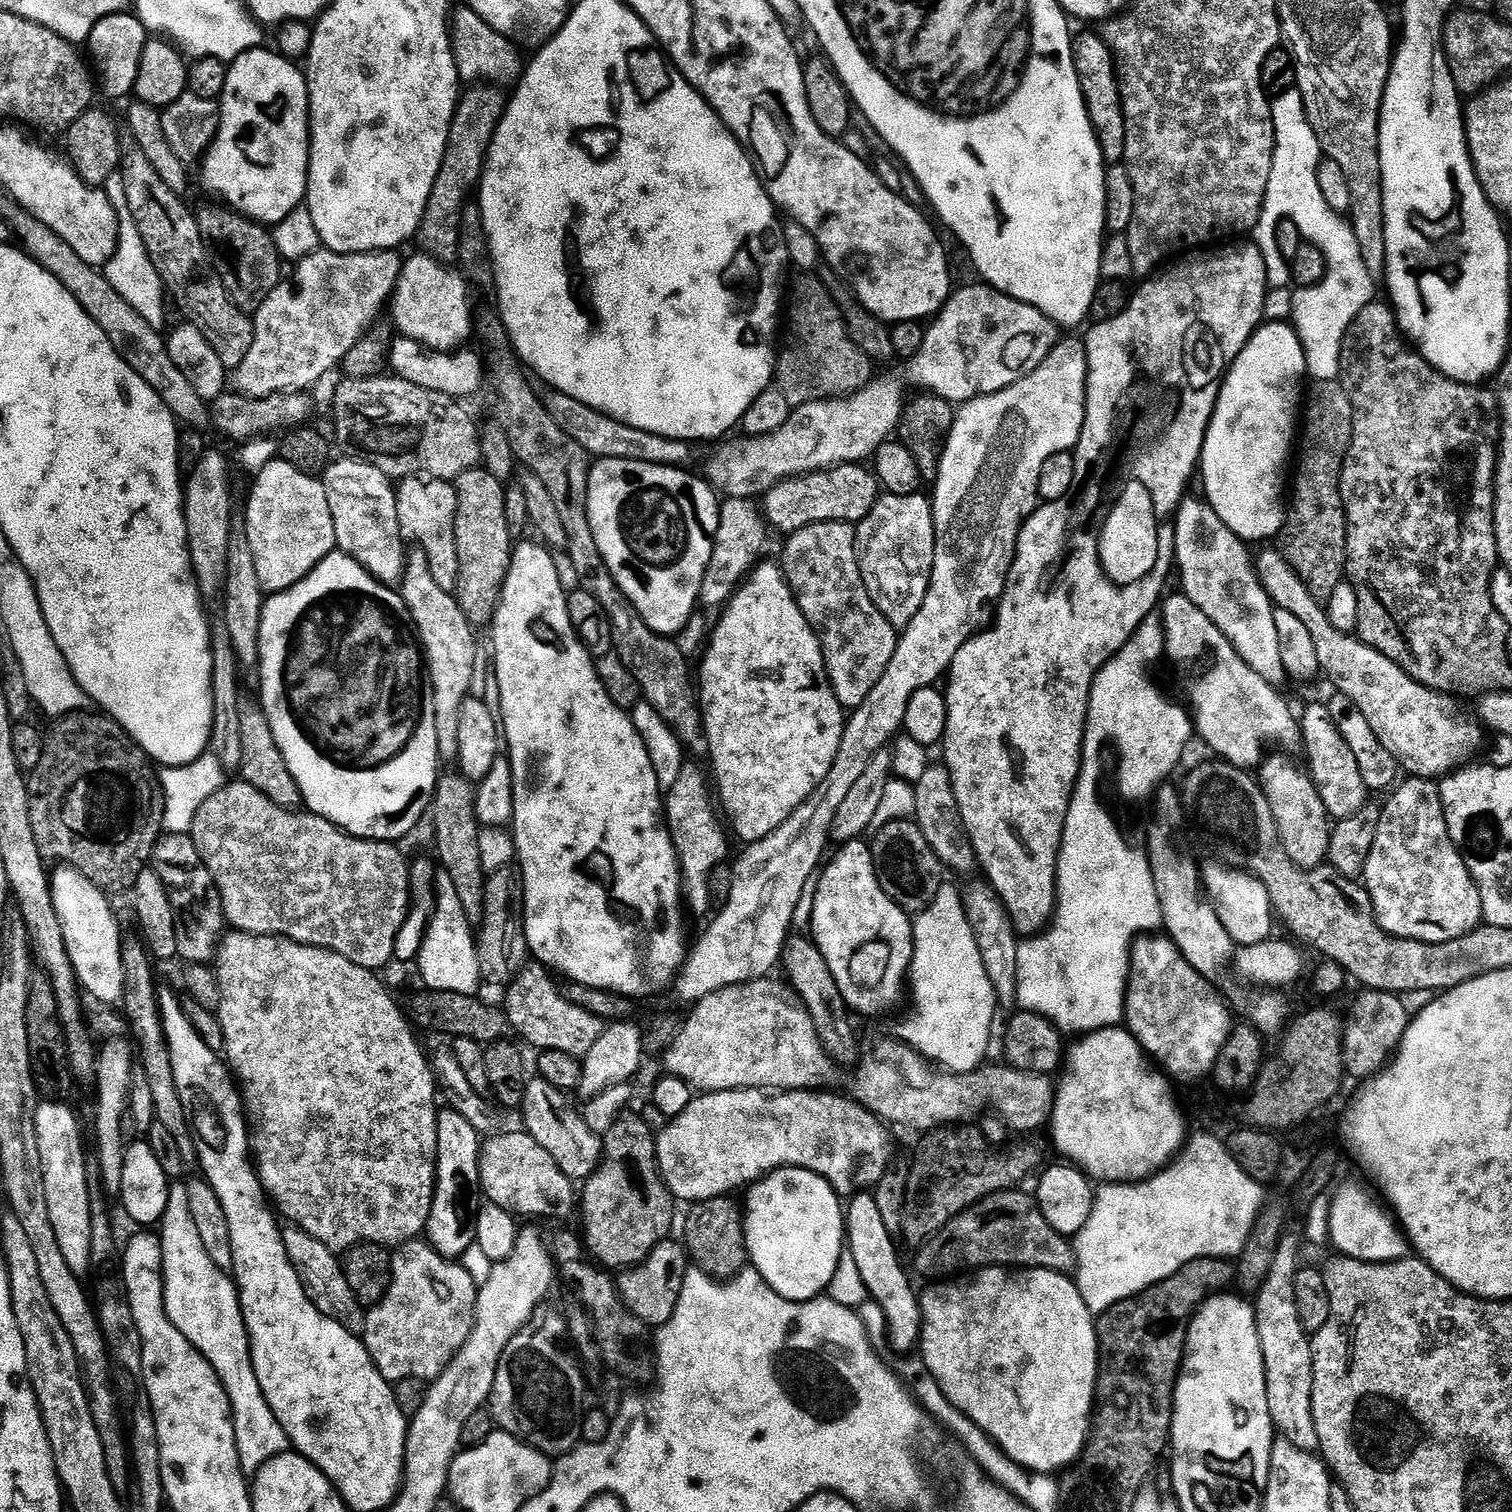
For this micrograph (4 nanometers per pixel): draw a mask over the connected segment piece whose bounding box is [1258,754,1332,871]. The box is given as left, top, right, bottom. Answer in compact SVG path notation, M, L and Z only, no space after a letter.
M1269 755L1265 757L1258 768L1264 774L1264 786L1266 786L1265 798L1270 798L1268 804L1272 804L1272 808L1274 808L1273 814L1276 814L1276 818L1278 818L1278 823L1276 824L1280 824L1280 830L1282 830L1280 842L1283 844L1284 850L1286 850L1287 857L1290 858L1296 868L1303 871L1315 871L1327 861L1329 838L1332 829L1330 817L1319 796L1319 792L1312 792L1313 788L1310 788L1311 784L1313 784L1312 778L1305 771L1302 771L1302 773L1292 766L1288 759L1282 757L1285 755L1276 755L1280 756Z

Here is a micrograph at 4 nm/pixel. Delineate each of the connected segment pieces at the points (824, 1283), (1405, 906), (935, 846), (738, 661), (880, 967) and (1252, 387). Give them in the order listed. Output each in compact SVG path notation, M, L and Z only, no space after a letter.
M778 1168L776 1171L769 1172L767 1176L755 1181L747 1189L747 1192L748 1208L746 1204L746 1207L743 1209L743 1222L748 1259L751 1267L755 1268L758 1274L762 1274L762 1278L767 1284L782 1298L787 1300L815 1300L821 1294L827 1293L831 1279L834 1278L835 1271L838 1269L840 1255L846 1250L846 1208L842 1203L842 1197L833 1190L830 1182L826 1182L826 1178L822 1178L805 1168Z
M1404 778L1395 785L1395 790L1396 793L1385 802L1380 812L1374 846L1362 873L1376 923L1390 935L1400 936L1404 940L1441 944L1462 938L1481 927L1484 911L1480 890L1468 871L1460 849L1450 838L1444 804L1440 801L1440 785L1435 779Z
M930 764L922 778L914 784L916 808L914 819L922 830L926 842L934 850L936 857L949 869L954 868L960 874L968 874L977 867L978 861L973 850L972 841L963 828L957 796L953 792L952 779L948 769L942 764Z
M757 563L752 568L750 575L736 588L732 599L723 609L724 617L721 618L716 633L714 631L711 633L712 645L709 646L708 653L704 656L704 681L699 681L698 684L702 732L706 740L708 736L708 756L712 759L713 773L711 772L711 775L718 789L718 800L722 808L722 803L724 803L724 808L728 811L729 818L732 819L731 831L733 833L736 831L744 842L755 842L766 838L771 832L778 830L782 822L786 822L786 818L794 814L794 810L798 810L807 802L812 791L824 781L826 774L830 774L834 760L838 758L838 746L842 746L842 734L846 723L846 709L838 702L832 684L828 681L828 667L824 665L824 652L820 648L820 637L816 635L810 622L806 622L795 596L792 595L792 588L784 577L783 567L779 563L764 563Z
M859 838L841 843L836 848L836 857L823 865L815 881L816 898L810 936L826 960L847 1007L853 1013L856 1011L864 1016L876 1016L879 1012L886 1011L899 998L900 987L904 980L906 984L912 971L912 955L916 947L912 933L913 917L903 908L899 908L886 894L886 890L882 890L880 880L876 877L876 864L872 861L871 847L867 843L863 844L864 842Z
M1264 322L1256 329L1255 334L1248 339L1248 344L1238 354L1238 358L1228 369L1221 385L1220 397L1216 400L1216 408L1212 411L1212 420L1208 423L1208 433L1202 446L1202 454L1198 465L1199 475L1204 475L1203 499L1212 507L1214 514L1222 518L1222 522L1232 531L1232 533L1245 542L1251 540L1268 540L1271 536L1279 537L1284 531L1284 521L1286 519L1286 488L1284 492L1284 471L1288 468L1288 455L1293 455L1294 445L1298 440L1298 421L1302 416L1302 397L1306 392L1304 380L1308 376L1307 358L1304 353L1302 342L1296 333L1293 325L1288 322Z

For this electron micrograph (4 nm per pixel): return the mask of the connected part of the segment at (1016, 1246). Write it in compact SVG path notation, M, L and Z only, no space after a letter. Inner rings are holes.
M1020 1191L997 1192L961 1212L919 1249L917 1270L924 1276L932 1276L928 1278L952 1278L965 1270L993 1266L1045 1268L1051 1272L1071 1273L1076 1254L1069 1237L1056 1233L1040 1212L1037 1201Z

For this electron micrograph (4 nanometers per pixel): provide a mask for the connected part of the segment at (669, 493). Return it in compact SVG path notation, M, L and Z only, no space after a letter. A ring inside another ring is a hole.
M599 458L588 470L588 517L590 518L590 530L594 530L594 542L598 544L598 550L604 559L604 565L610 570L614 582L618 582L622 594L632 603L632 607L635 608L640 619L646 622L646 626L650 626L650 630L654 630L659 636L667 636L669 638L682 633L688 625L688 620L691 619L701 603L704 576L707 574L712 556L706 548L702 548L702 546L692 548L692 544L694 542L711 542L715 540L719 530L720 507L722 505L712 485L708 483L703 475L697 474L695 476L692 472L683 472L682 469L674 467L671 463L651 464L650 462L627 460L626 458Z

